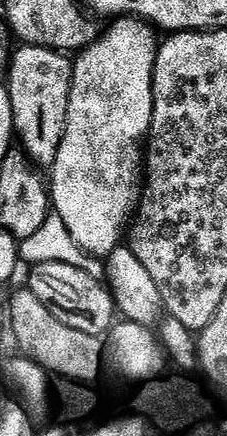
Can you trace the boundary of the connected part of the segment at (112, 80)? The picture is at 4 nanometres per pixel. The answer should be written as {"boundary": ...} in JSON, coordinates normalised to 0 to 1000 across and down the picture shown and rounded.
{"boundary":[[[511,41],[489,48],[476,67],[454,67],[449,80],[330,131],[317,149],[317,204],[308,206],[308,243],[300,245],[300,278],[273,317],[273,335],[256,349],[256,362],[233,378],[220,404],[220,468],[238,486],[260,493],[291,514],[326,555],[361,576],[396,587],[471,592],[507,569],[533,567],[542,546],[568,530],[590,498],[617,472],[617,454],[634,447],[634,408],[643,385],[626,369],[643,358],[643,314],[670,287],[670,245],[678,243],[678,216],[670,213],[670,181],[687,151],[687,117],[696,112],[692,67],[643,46],[595,41]]]}

